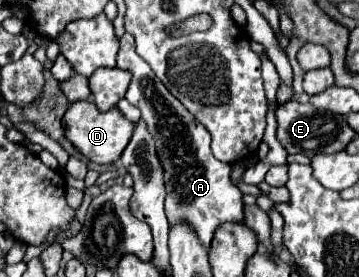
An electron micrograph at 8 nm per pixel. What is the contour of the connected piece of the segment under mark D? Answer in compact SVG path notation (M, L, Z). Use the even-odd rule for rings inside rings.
M90 99L72 103L70 109L66 111L66 117L62 119L62 127L64 127L66 137L72 141L72 145L88 161L98 163L98 165L118 161L122 151L126 149L130 137L132 137L132 131L134 131L134 123L130 123L118 109L110 109L106 113L102 113L102 111L98 111L94 101L90 101Z

